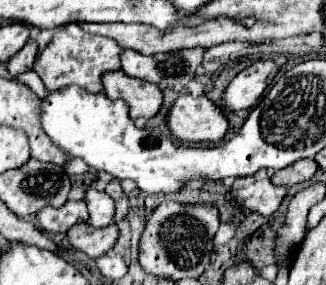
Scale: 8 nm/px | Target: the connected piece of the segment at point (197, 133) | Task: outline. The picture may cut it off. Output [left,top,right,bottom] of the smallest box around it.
[165,95,227,143]

